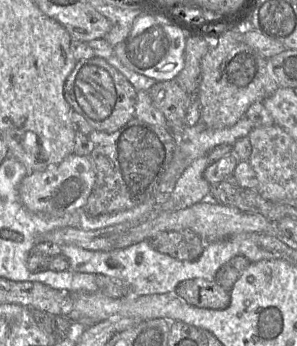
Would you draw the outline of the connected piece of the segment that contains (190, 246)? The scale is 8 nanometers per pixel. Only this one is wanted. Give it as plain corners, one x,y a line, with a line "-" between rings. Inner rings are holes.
190,230
161,232
150,239
158,252
182,261
194,261
202,254
205,242

